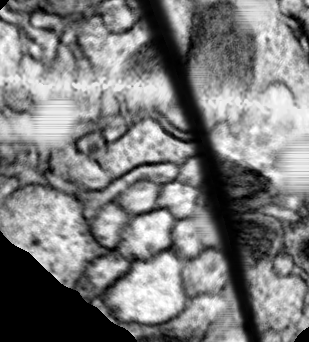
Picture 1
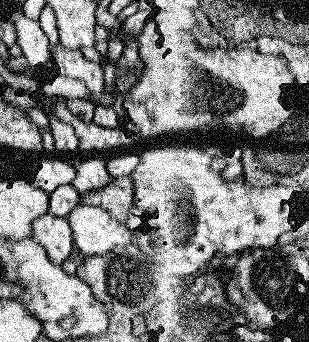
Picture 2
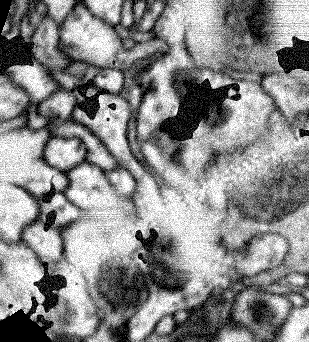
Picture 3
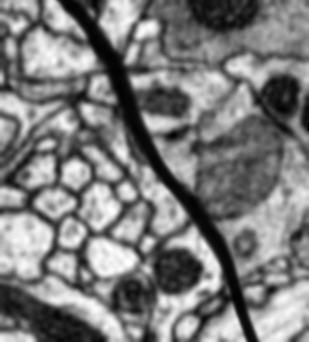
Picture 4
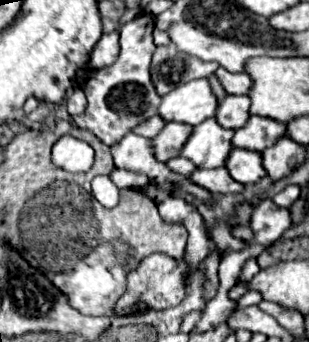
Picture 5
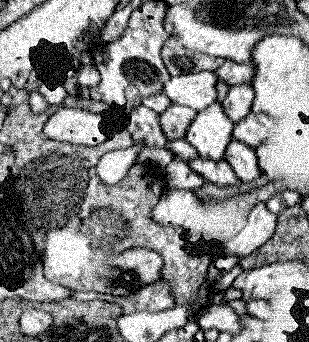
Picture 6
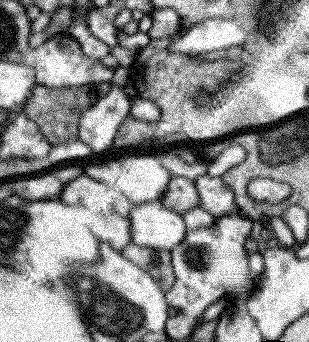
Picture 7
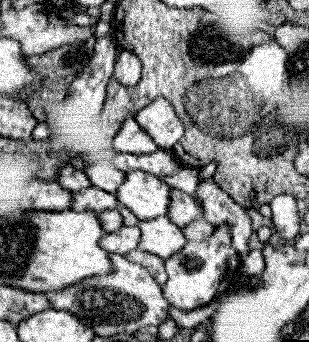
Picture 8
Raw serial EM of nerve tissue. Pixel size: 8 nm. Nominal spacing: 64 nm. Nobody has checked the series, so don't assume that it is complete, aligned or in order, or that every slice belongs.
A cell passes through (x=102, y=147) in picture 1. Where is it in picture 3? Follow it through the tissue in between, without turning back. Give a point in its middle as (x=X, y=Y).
(x=87, y=73)

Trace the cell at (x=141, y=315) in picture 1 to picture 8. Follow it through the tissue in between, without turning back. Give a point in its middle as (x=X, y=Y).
(x=50, y=252)

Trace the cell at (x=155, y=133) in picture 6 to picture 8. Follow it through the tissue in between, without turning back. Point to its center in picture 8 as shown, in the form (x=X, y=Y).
(x=219, y=209)

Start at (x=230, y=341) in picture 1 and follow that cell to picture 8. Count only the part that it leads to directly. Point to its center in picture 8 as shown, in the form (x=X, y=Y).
(x=57, y=341)

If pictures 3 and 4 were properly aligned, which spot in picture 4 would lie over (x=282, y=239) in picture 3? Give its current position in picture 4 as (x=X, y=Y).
(x=255, y=230)

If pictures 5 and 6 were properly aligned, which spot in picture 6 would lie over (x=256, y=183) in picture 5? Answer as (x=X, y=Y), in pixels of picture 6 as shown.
(x=256, y=185)

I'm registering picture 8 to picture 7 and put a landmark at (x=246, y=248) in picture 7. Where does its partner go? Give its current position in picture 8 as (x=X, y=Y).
(x=238, y=247)

